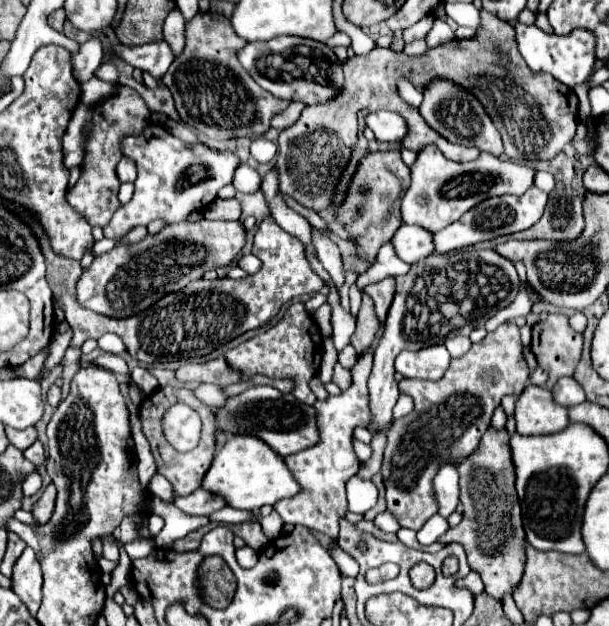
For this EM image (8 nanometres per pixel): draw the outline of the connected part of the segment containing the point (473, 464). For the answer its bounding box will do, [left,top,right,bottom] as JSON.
[441,429,525,599]

